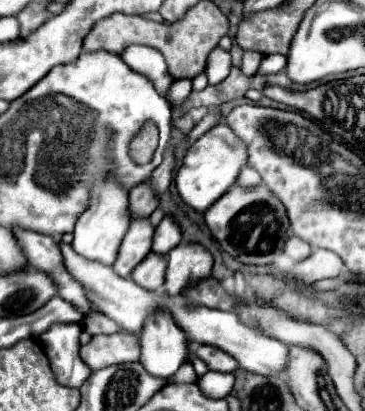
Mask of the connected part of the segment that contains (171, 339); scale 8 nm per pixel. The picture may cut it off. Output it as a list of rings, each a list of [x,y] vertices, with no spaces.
[[[154,314],[154,318],[146,320],[146,330],[140,334],[140,346],[140,364],[148,374],[164,380],[190,360],[186,336],[174,326],[170,314]]]

